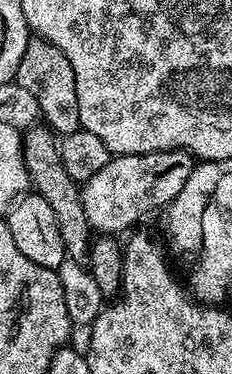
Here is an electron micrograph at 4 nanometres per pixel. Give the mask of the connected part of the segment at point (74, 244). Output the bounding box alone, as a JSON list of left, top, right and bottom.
[23,124,93,263]

